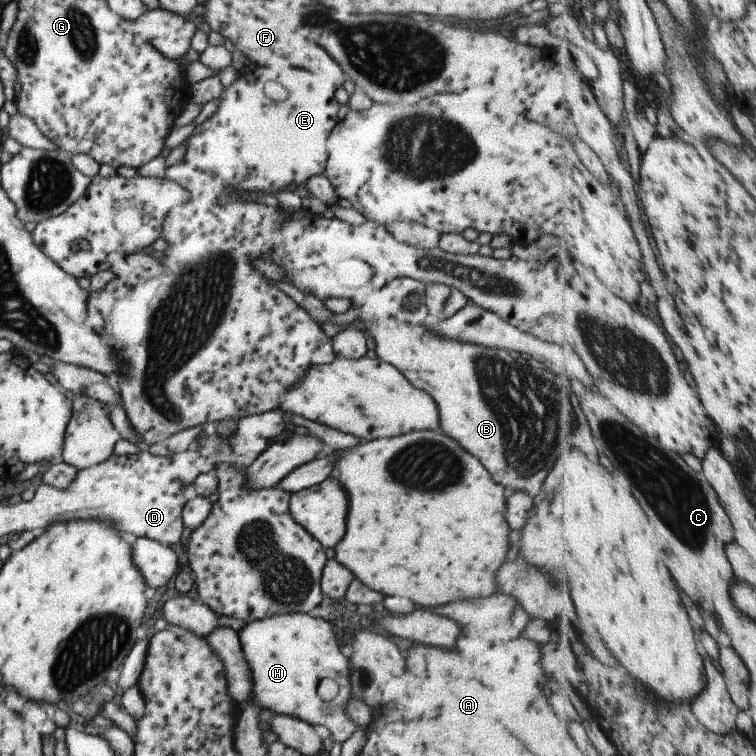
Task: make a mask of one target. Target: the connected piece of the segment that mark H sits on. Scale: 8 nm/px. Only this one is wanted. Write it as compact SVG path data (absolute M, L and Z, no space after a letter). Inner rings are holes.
M309 613L280 614L270 616L254 622L246 622L237 632L240 648L246 656L246 662L250 666L254 688L252 696L256 698L254 704L260 708L268 709L277 715L290 715L304 722L313 724L315 727L331 733L334 742L343 744L356 730L356 722L346 716L346 706L352 697L350 688L350 658L345 653L345 648L334 634L332 624L326 620L312 618ZM324 678L334 680L339 686L337 696L330 700L321 700L318 696L318 686Z

